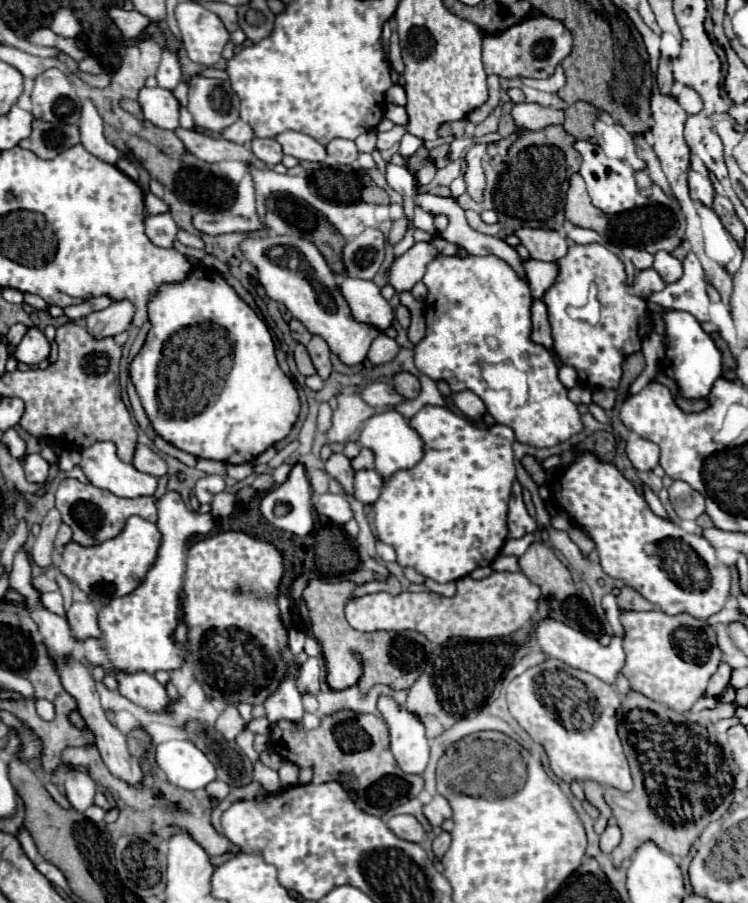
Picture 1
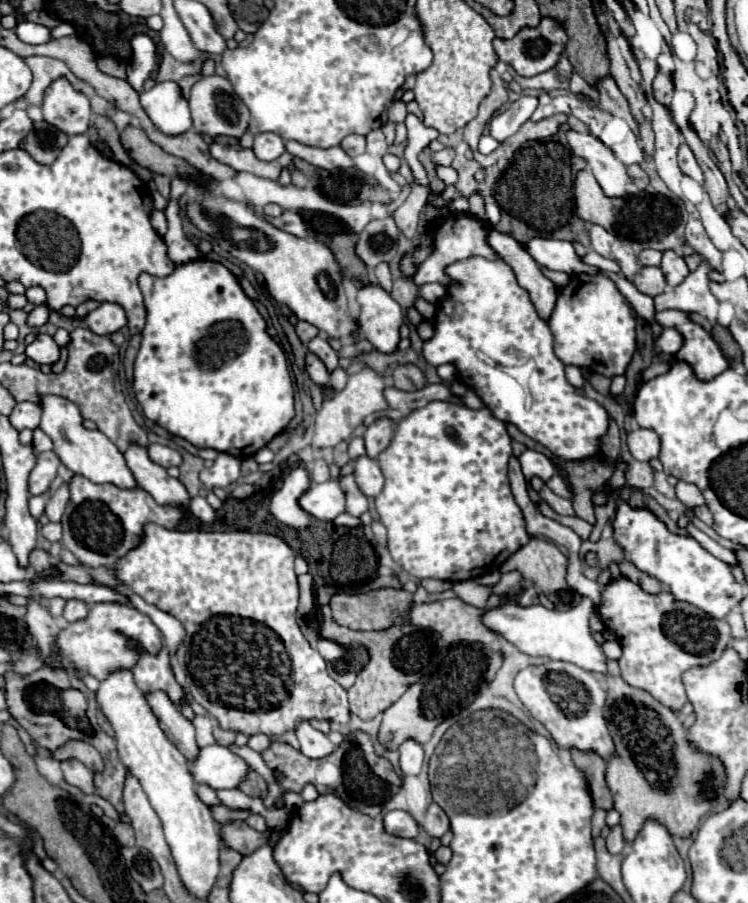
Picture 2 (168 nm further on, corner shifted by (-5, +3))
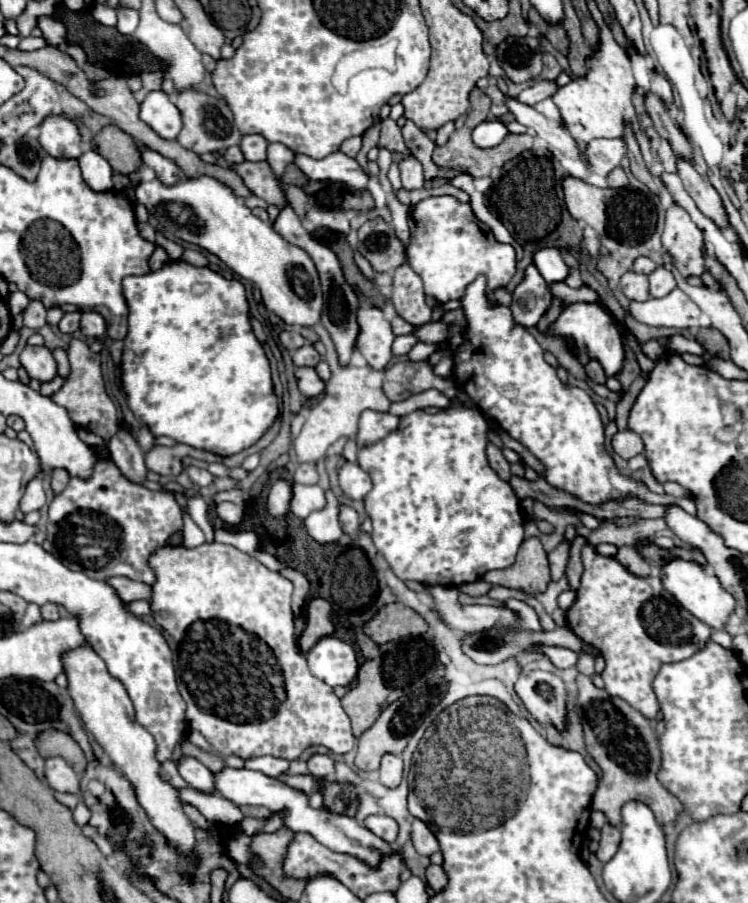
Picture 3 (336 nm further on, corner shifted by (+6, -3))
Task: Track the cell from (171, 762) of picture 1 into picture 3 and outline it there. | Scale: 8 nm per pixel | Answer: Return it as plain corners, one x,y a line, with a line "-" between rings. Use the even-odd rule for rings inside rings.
225,766
223,770
213,774
213,782
215,782
215,792
225,796
227,800
235,802
237,806
253,804
253,806
265,806
271,812
285,810
285,826
287,828
291,828
293,832
309,832
321,844
325,844
327,848
331,848
335,852
355,854
359,860
367,862
369,866
377,866
379,858
383,854
393,852
393,848
387,842
377,838
367,828
359,826
353,818
343,818
341,814
331,814
329,810
323,810
323,808
313,810
309,806
307,794
299,794
293,788
289,788
287,784
283,784
281,780
265,776
263,772
255,772
255,770
249,770
249,768
229,768
229,766

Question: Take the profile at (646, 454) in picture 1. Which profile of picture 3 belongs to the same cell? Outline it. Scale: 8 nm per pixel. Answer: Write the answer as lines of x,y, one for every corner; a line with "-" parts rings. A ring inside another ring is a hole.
625,430
625,432
617,432
613,436
613,450
623,458
623,460
629,460
637,454
643,452
643,440
639,434
631,432
631,430

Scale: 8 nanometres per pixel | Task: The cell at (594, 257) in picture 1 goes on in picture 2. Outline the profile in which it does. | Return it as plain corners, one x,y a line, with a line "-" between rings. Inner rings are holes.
574,274
570,284
560,290
554,312
548,320
548,326
554,334
554,352
564,364
574,364
578,368
588,368
602,376
618,376
628,368
634,348
636,348
636,314
620,294
616,284
606,274
596,274
586,282
584,274

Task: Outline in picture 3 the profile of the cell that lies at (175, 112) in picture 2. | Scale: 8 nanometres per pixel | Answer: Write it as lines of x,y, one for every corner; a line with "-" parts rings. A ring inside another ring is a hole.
163,90
147,94
141,102
139,118
165,140
175,140
181,130
181,114

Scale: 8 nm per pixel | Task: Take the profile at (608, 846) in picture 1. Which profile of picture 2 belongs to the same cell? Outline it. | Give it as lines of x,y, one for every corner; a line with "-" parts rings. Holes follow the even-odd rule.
620,824
610,830
610,834
608,834
608,838
606,838
606,846
608,846
608,852
610,852
610,854
620,854
620,852
626,850
628,842
626,842
624,836
622,836
622,826
620,826

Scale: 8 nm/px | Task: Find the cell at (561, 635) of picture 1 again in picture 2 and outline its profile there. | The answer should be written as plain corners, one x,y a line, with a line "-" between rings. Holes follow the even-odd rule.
582,598
582,602
570,610
550,610
542,604
534,604
534,606
526,606
522,608
522,604
518,602
506,602
500,604
498,608
490,608
482,614
482,624
486,624
486,628
490,628
492,632
500,634
502,638
506,638
510,644
514,644
520,652
528,654
528,656
548,656
550,660
564,660
564,662
572,662
584,670
596,670
606,674
606,656
602,654
602,648
592,640
590,628
588,628
588,620
594,612
594,604
590,598

